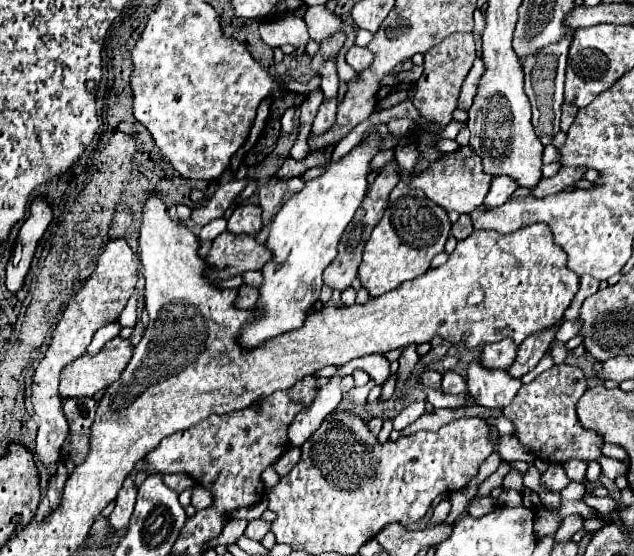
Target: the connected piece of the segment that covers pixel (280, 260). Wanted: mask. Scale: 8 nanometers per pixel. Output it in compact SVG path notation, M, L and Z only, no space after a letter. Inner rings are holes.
M371 133L345 157L339 161L329 161L325 165L325 173L307 181L305 187L299 193L293 193L273 217L271 233L265 241L265 245L273 251L273 259L261 269L265 279L259 287L261 297L255 305L263 311L263 315L239 335L245 349L257 347L275 335L299 329L303 325L307 311L319 299L323 271L335 259L339 239L369 191L367 177L371 173L371 159L381 151L381 145L381 135Z

